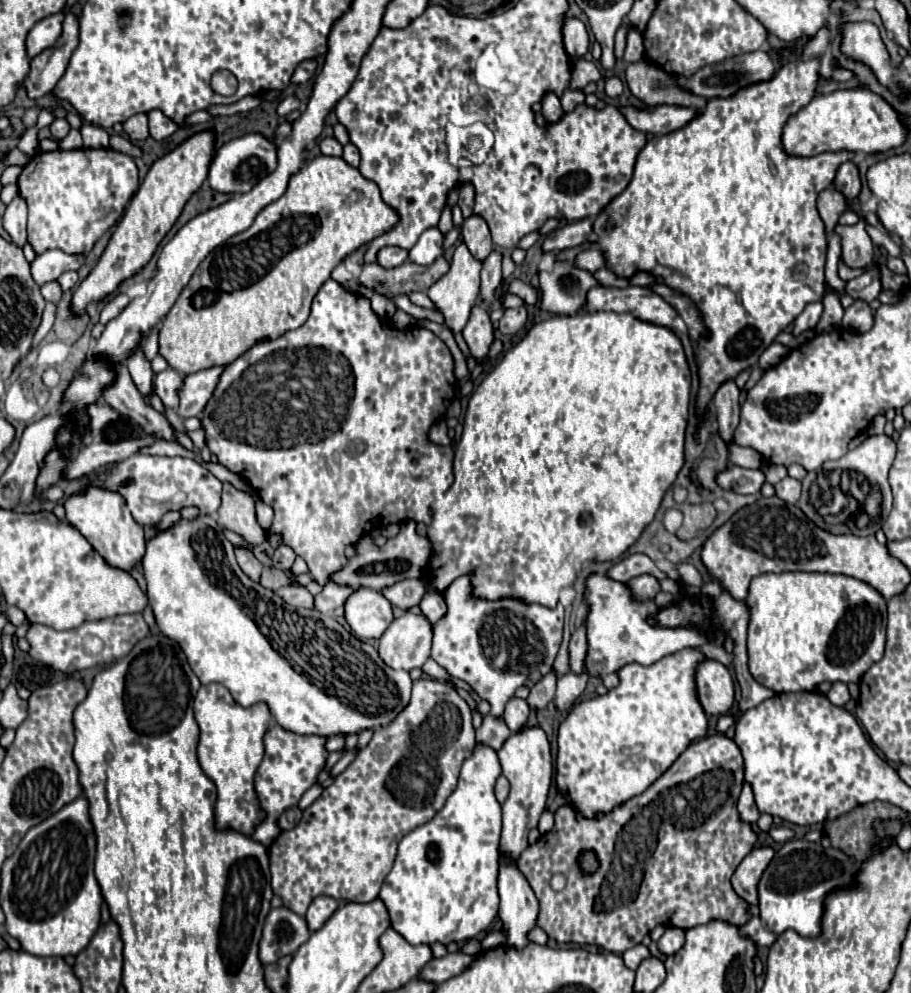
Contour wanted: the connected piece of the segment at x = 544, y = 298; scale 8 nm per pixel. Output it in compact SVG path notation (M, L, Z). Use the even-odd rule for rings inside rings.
M554 261L550 271L538 273L540 309L556 315L576 315L586 305L586 293L598 287L598 279L574 261Z

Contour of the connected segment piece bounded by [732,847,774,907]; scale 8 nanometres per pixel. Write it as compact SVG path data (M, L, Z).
M770 847L754 849L746 859L738 865L736 873L732 875L732 887L742 899L750 903L750 907L758 907L758 881L768 867L770 859L774 857L774 851Z

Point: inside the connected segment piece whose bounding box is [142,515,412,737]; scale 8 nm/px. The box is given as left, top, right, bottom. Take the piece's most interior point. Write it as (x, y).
(316, 677)

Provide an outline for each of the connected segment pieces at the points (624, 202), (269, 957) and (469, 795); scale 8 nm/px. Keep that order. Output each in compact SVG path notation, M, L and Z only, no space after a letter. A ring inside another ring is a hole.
M814 57L808 61L790 61L790 63L782 65L780 69L776 69L772 79L738 89L730 97L708 99L704 109L700 109L698 115L692 121L688 121L682 129L672 131L668 135L658 135L646 143L646 147L638 153L630 185L618 197L614 197L602 209L602 213L594 219L594 241L602 247L606 265L610 269L614 269L620 277L630 277L638 269L648 271L654 277L662 277L666 285L688 295L698 305L700 315L702 315L706 327L710 329L710 339L700 339L700 343L698 343L698 373L700 373L700 381L702 381L700 395L696 401L698 409L704 409L712 401L714 391L726 379L734 379L742 369L756 365L760 353L774 341L774 337L780 331L784 331L786 327L790 327L794 323L794 319L804 311L804 307L808 303L820 301L824 297L824 289L826 289L824 263L826 263L828 241L826 241L824 221L820 219L820 213L816 209L816 197L822 189L832 185L838 165L853 159L856 153L846 150L826 151L826 153L820 153L814 157L798 157L798 155L788 155L782 147L782 133L784 133L786 121L792 115L796 115L802 107L806 107L806 103L810 103L810 99L814 99L818 81L820 81L820 57Z
M286 907L272 909L266 917L260 941L262 963L268 965L284 955L292 955L308 937L310 929L306 925L306 919L294 915Z
M476 743L442 811L410 831L398 845L398 855L382 883L380 899L388 907L392 929L410 945L468 941L486 931L498 915L496 879L502 807L494 795L494 785L500 773L496 751L486 743Z

